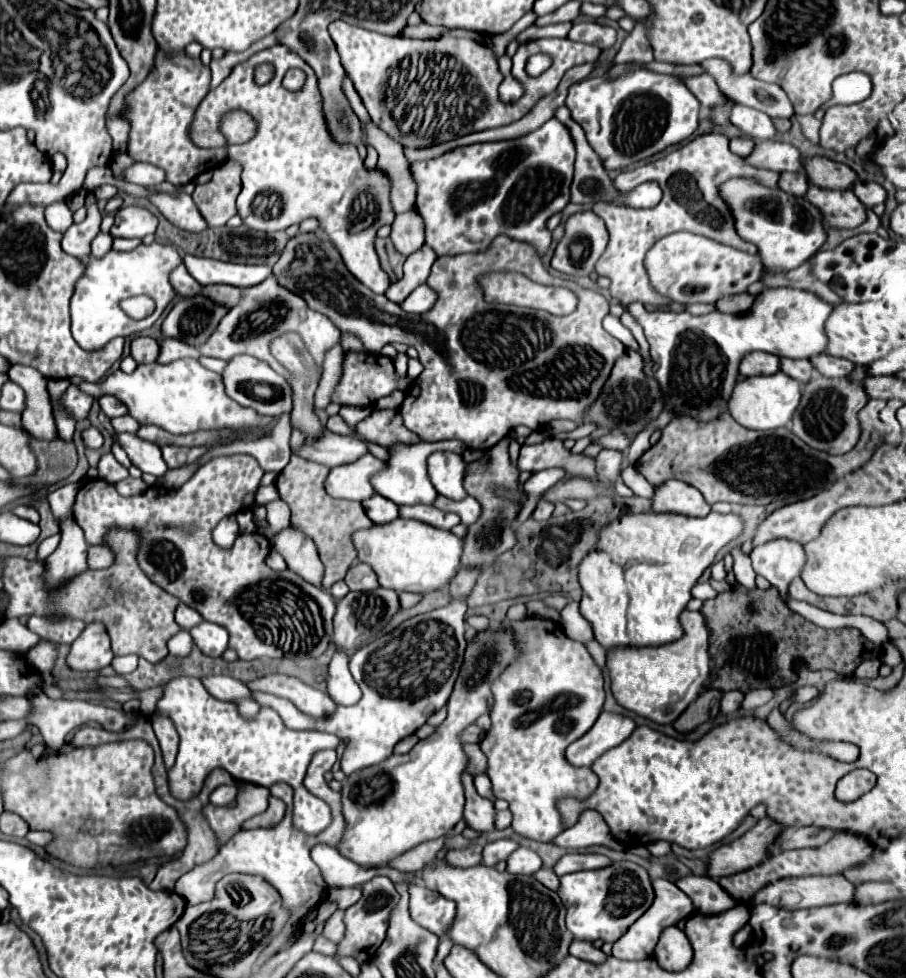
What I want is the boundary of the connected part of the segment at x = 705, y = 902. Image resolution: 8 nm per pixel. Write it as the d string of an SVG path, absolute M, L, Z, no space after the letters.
M688 875L680 881L676 881L678 889L682 889L694 903L694 909L698 913L706 913L706 915L716 915L722 911L732 909L734 905L738 905L736 899L732 899L714 879L706 877L706 875Z

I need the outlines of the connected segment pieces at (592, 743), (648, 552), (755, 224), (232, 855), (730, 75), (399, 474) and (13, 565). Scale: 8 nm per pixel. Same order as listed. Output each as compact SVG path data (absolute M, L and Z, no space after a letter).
M602 711L592 729L568 747L566 759L576 767L590 767L594 759L628 739L634 725L636 723L630 717Z
M628 513L622 515L618 519L614 519L612 523L604 525L598 533L598 541L596 545L590 549L590 553L580 561L578 565L578 583L582 587L582 599L580 599L580 613L592 623L594 627L594 637L600 641L600 645L604 649L612 649L612 647L620 647L620 645L632 645L632 647L658 647L658 645L666 645L676 641L678 637L682 637L682 627L678 623L678 615L682 613L682 609L686 607L686 603L690 601L690 589L694 587L694 583L698 581L698 577L704 573L706 567L712 565L716 553L730 541L734 541L742 531L742 519L736 513L728 513L728 515L720 515L720 513L708 513L706 517L684 517L684 515L676 515L676 513Z
M732 177L724 181L718 187L718 195L732 211L738 235L758 247L758 255L768 271L788 271L802 265L826 241L820 211L812 207L812 203L806 203L804 197L766 187L752 177Z
M324 749L324 751L316 751L312 761L310 761L310 767L306 771L306 779L304 779L304 787L316 795L318 799L326 801L328 807L332 809L332 823L326 827L326 831L318 833L318 835L304 835L302 831L296 831L294 823L292 823L292 787L286 785L286 783L274 783L270 787L270 793L276 795L278 799L284 799L286 803L286 817L282 823L278 823L276 827L268 827L268 829L246 829L246 831L238 831L226 845L222 845L218 849L218 853L202 863L202 865L196 865L192 871L188 871L186 875L182 875L176 883L176 889L174 893L182 895L187 901L188 906L197 905L204 901L210 901L212 899L212 893L214 893L214 885L228 873L254 873L254 875L260 875L264 877L268 883L272 883L280 895L282 895L282 901L284 901L284 907L288 907L292 911L292 919L286 923L284 931L274 939L274 943L270 943L268 951L264 951L264 959L272 957L298 929L300 929L300 917L306 909L314 907L320 899L322 899L322 893L326 891L326 883L320 875L320 869L316 867L316 863L310 859L310 849L318 843L326 843L326 845L332 845L336 847L338 839L342 837L342 831L344 831L344 819L342 819L342 811L340 811L340 795L336 791L332 791L326 781L324 781L324 773L332 769L336 761L336 751L334 749Z
M724 59L703 61L700 66L716 79L718 87L734 101L754 107L770 117L792 117L794 109L788 95L772 83L754 79L750 73L736 75L732 65Z
M438 441L438 443L414 443L414 445L404 445L404 443L394 443L394 447L388 447L388 461L386 467L374 475L370 475L370 485L374 491L396 505L416 505L416 503L426 503L432 505L438 493L434 491L428 475L426 475L426 459L430 453L442 449L442 447L452 447L452 441Z
M110 529L104 535L108 549L114 553L114 563L106 569L84 571L64 585L48 589L44 579L44 563L28 561L22 557L6 557L2 569L2 585L10 595L8 617L30 615L54 615L66 619L82 619L86 623L102 623L110 633L114 655L140 655L150 663L160 663L168 655L168 639L182 631L174 621L178 599L168 595L156 583L152 583L138 567L136 553L140 545L140 533L136 529Z

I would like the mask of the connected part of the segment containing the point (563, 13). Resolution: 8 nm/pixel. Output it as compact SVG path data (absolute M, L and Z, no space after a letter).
M568 1L556 11L539 17L534 21L536 27L544 27L550 23L564 23L564 21L574 21L580 15L580 1Z

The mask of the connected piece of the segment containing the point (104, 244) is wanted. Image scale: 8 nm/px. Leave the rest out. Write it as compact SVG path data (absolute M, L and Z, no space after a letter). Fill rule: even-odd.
M98 233L98 237L92 243L92 253L90 255L100 259L110 251L110 247L112 247L112 237L108 233Z

